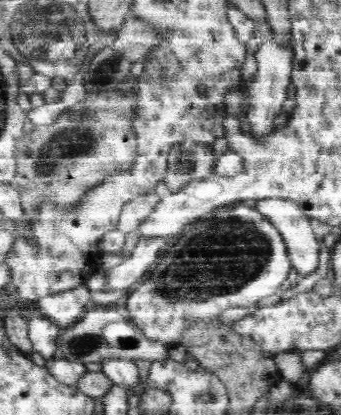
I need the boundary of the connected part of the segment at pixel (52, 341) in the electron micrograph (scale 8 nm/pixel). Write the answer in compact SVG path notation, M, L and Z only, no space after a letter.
M39 309L28 313L28 336L31 340L34 352L41 354L45 359L53 359L58 356L58 337L62 333L57 324L43 316Z

